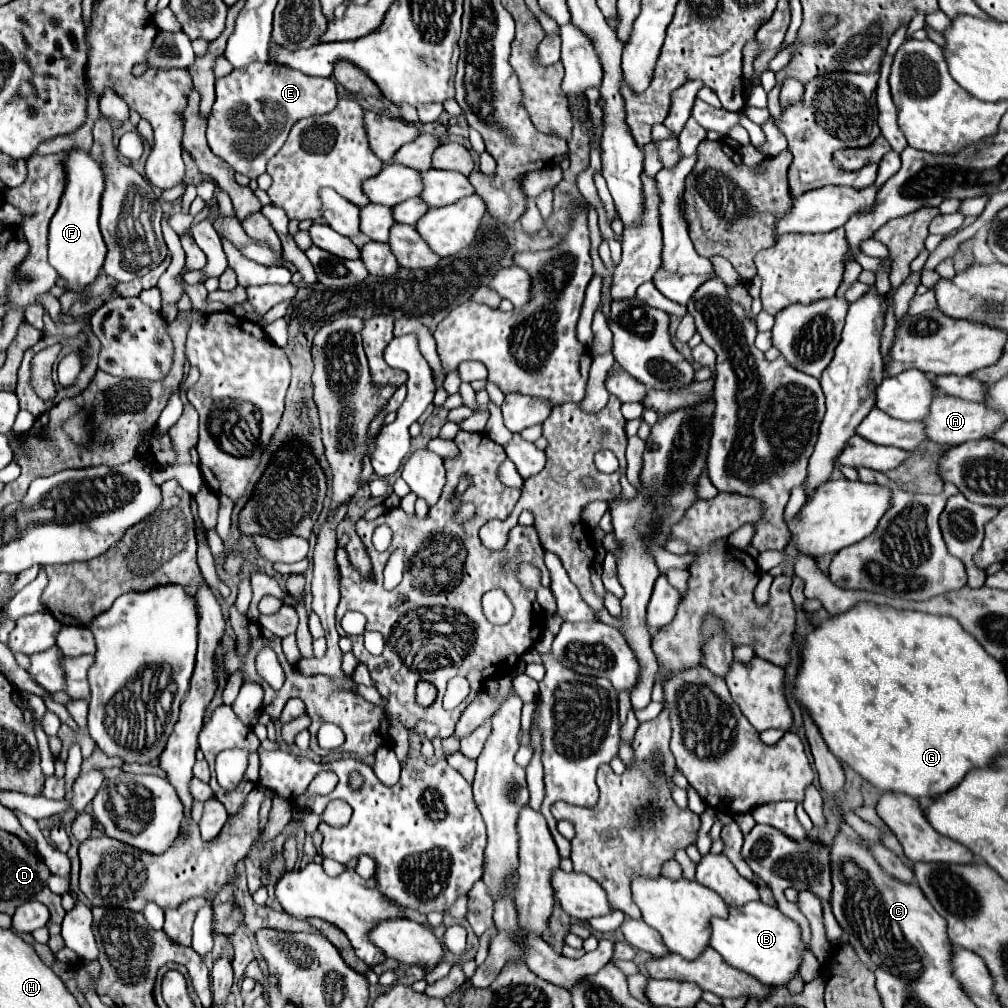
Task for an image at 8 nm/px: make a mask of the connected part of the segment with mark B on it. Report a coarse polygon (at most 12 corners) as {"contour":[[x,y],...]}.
{"contour":[[762,901],[712,919],[710,945],[770,987],[800,973],[798,923]]}

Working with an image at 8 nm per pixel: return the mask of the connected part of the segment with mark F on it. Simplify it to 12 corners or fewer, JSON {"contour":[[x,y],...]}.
{"contour":[[68,151],[48,261],[68,291],[96,281],[108,251],[98,227],[104,175]]}

